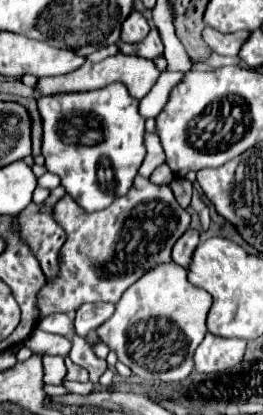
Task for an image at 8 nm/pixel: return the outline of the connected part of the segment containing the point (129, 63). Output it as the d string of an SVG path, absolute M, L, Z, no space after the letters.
M114 55L114 57L108 57L100 63L90 63L86 61L80 69L76 69L74 73L66 73L62 77L42 77L38 79L38 91L42 95L52 95L52 93L72 93L72 91L92 91L92 89L102 89L110 83L124 83L130 91L130 95L134 99L142 99L148 95L148 91L156 85L160 77L160 71L156 69L156 65L150 61L150 59L144 59L144 57L136 57L136 55Z

